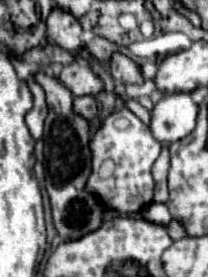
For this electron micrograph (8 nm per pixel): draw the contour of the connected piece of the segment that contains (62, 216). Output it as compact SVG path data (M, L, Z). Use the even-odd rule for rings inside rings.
M36 72L34 80L44 88L48 100L48 116L44 122L44 168L46 168L46 192L52 204L52 218L56 232L62 240L80 238L102 224L104 206L94 196L84 192L84 184L90 176L90 126L88 120L72 112L72 92L58 80L44 72Z

